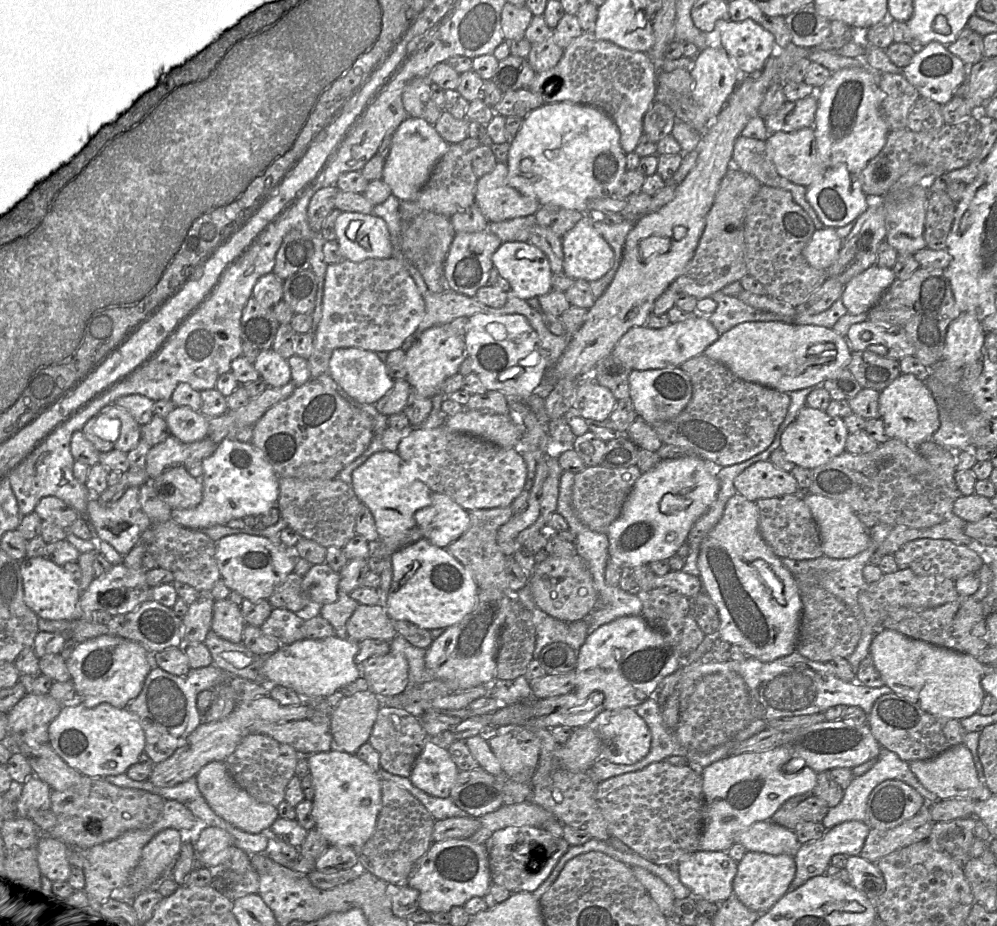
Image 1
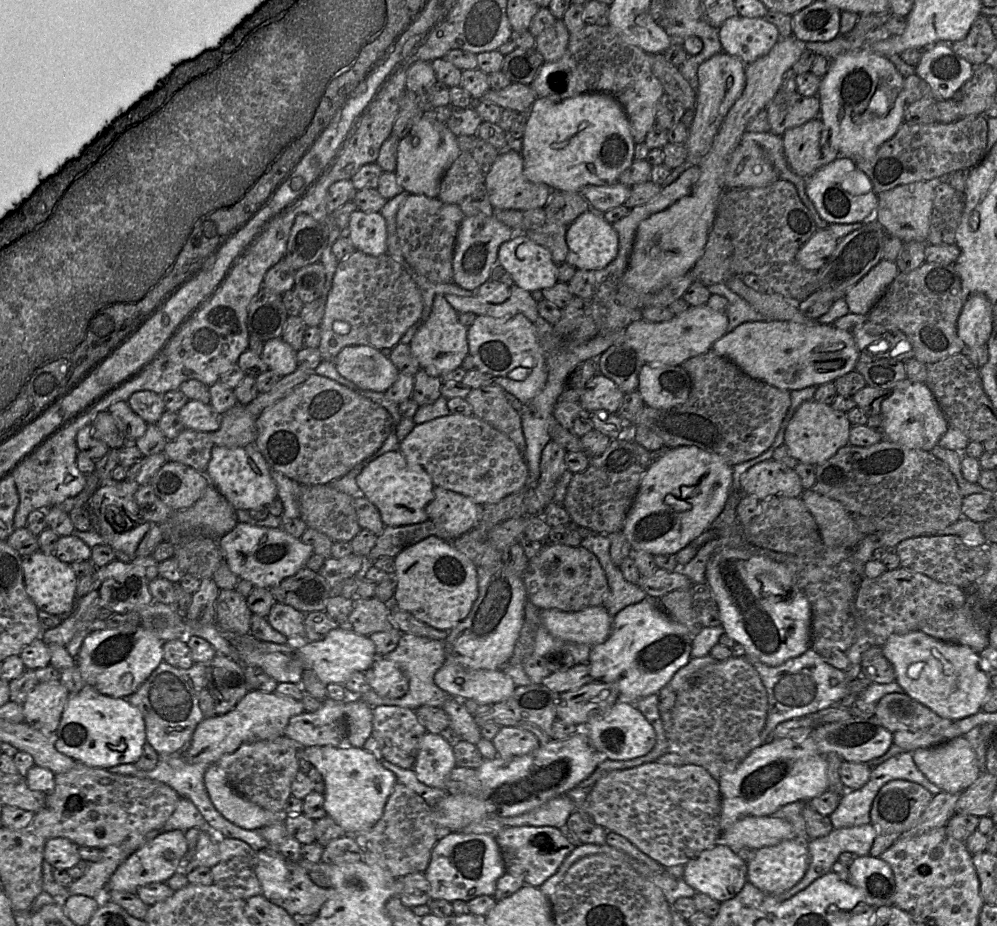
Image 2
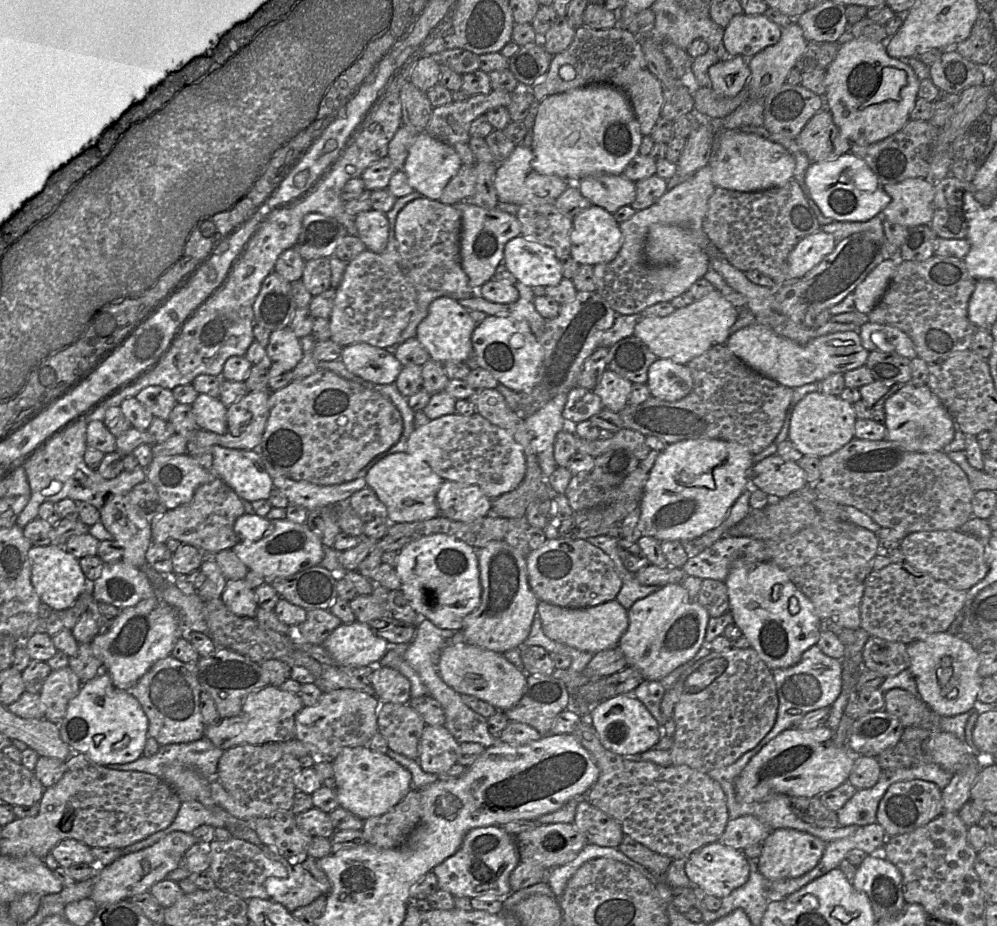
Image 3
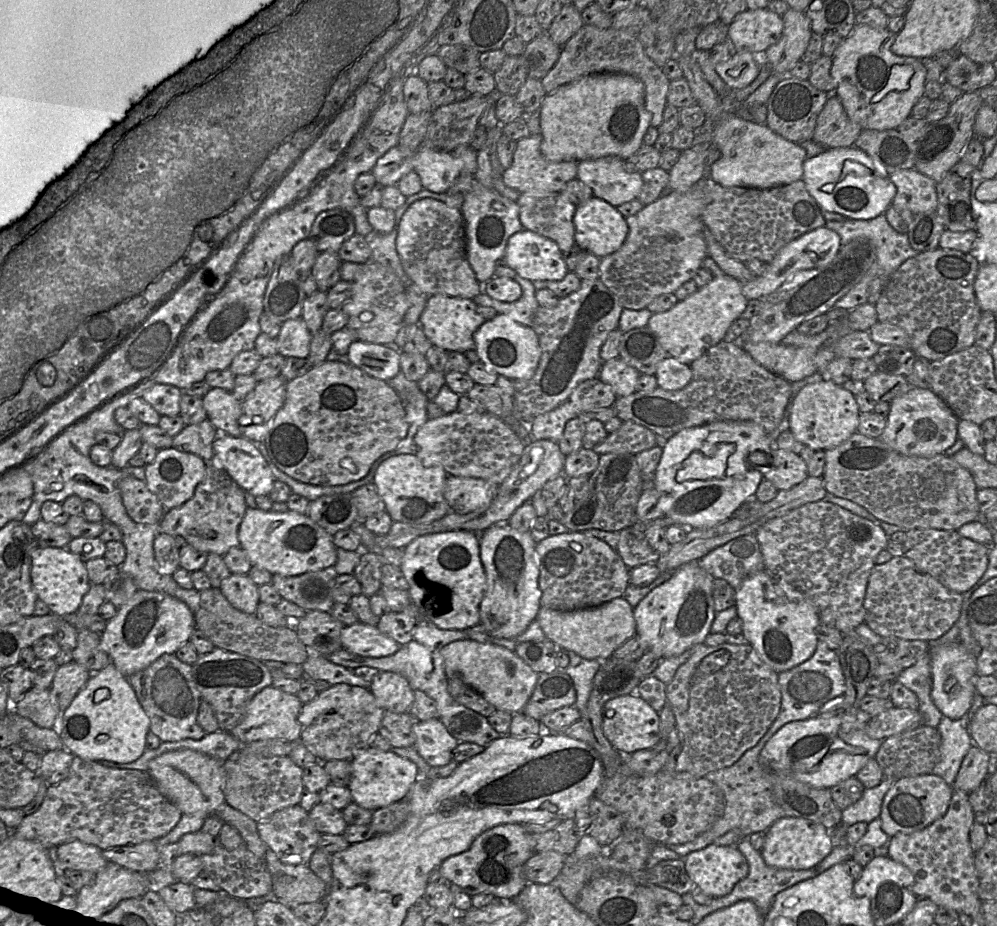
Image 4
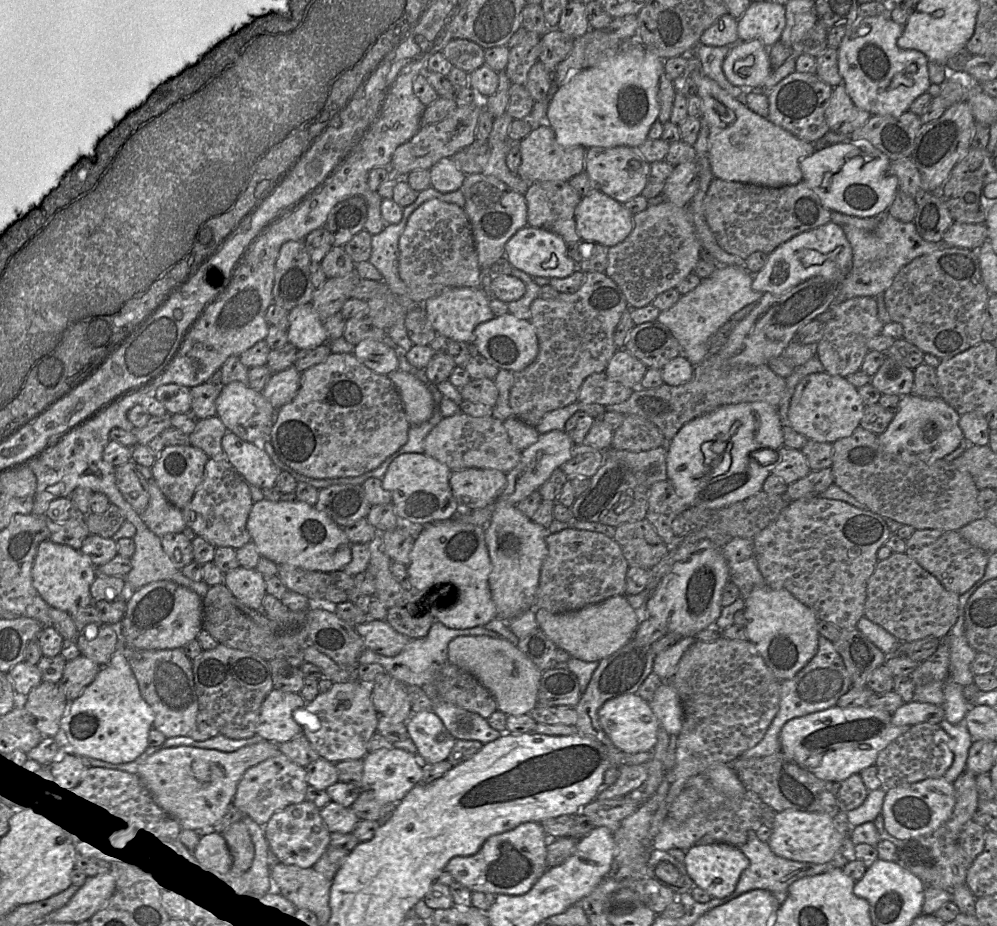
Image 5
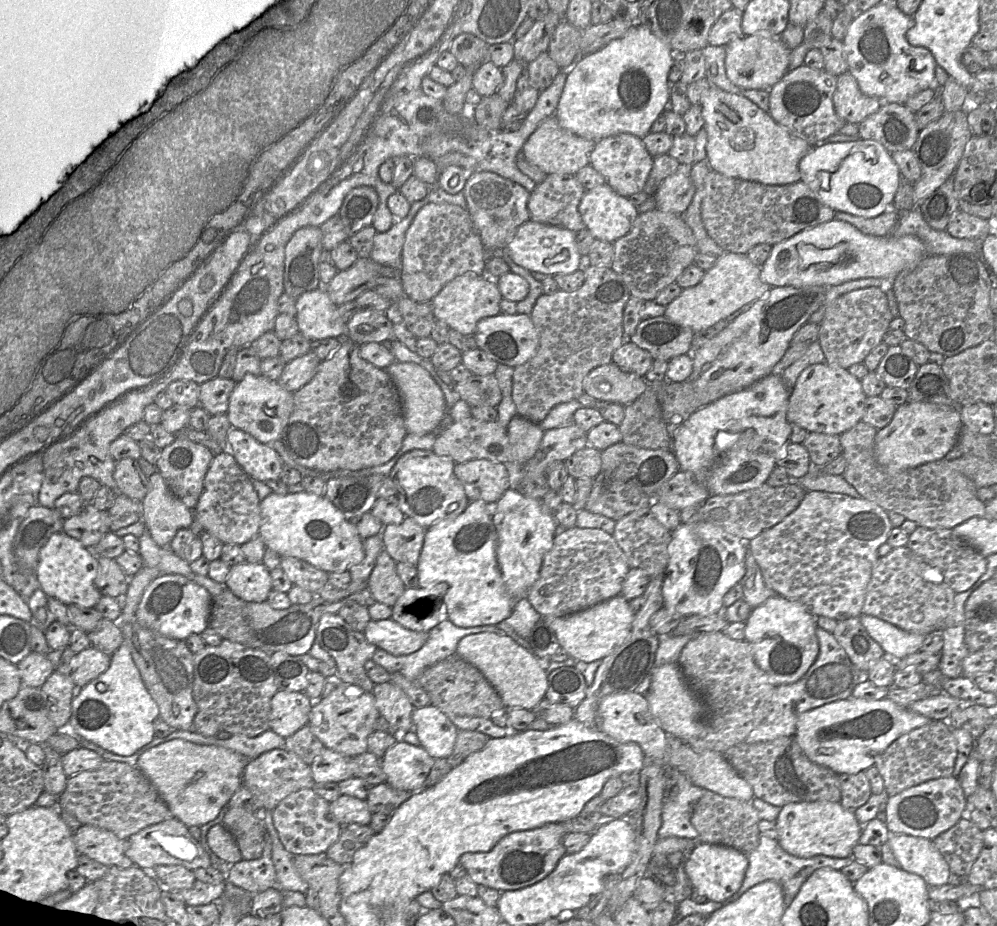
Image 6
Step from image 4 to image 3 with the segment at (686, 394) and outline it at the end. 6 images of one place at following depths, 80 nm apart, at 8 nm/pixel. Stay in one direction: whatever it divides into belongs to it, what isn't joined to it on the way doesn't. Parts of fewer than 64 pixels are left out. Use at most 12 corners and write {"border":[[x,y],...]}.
{"border":[[723,344],[686,364],[691,391],[619,412],[666,445],[722,439],[752,455],[793,389]]}

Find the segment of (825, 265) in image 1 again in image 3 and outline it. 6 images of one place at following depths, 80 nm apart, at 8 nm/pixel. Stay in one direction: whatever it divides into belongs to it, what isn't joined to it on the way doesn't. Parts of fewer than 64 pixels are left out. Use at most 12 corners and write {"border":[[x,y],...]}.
{"border":[[819,230],[790,252],[786,280],[805,275],[836,246]]}

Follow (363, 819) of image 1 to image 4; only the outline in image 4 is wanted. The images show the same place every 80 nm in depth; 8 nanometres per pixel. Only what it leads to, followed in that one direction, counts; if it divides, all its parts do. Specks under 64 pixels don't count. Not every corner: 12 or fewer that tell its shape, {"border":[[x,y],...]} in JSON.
{"border":[[367,747],[350,762],[352,802],[371,811],[404,799],[415,763]]}

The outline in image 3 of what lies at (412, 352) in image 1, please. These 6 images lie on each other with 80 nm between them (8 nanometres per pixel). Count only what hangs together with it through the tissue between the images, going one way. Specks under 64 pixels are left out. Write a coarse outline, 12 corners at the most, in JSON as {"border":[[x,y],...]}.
{"border":[[449,294],[423,312],[415,338],[429,359],[465,362],[477,323]]}

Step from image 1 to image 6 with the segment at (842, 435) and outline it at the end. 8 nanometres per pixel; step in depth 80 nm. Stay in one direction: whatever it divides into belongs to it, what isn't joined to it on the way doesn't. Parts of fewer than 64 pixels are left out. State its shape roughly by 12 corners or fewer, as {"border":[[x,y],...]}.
{"border":[[848,369],[802,371],[787,420],[841,435],[861,421],[866,395]]}

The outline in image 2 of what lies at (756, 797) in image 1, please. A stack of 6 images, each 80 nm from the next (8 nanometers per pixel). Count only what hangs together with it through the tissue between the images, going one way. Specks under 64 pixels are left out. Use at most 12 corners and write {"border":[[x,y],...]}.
{"border":[[812,737],[769,740],[718,779],[720,826],[828,790]]}

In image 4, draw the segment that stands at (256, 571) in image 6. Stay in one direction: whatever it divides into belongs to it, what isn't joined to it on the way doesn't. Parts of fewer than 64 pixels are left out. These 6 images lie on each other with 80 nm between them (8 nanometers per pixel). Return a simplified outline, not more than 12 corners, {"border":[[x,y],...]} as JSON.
{"border":[[231,574],[220,589],[233,607],[255,614],[259,589],[247,574]]}

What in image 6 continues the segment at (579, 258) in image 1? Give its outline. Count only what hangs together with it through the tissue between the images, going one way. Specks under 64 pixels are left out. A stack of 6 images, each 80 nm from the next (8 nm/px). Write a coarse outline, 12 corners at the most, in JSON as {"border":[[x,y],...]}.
{"border":[[606,183],[585,191],[579,212],[595,240],[626,235],[638,216]]}

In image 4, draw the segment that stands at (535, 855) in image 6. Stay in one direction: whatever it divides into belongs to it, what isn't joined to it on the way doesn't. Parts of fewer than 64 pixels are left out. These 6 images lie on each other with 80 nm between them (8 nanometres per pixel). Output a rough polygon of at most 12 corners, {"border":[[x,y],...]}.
{"border":[[521,824],[479,834],[438,868],[466,893],[514,898],[535,836]]}

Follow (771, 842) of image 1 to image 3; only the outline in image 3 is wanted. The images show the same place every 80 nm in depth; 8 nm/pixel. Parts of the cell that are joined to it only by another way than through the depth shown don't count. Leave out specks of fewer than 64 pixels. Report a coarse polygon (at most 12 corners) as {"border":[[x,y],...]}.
{"border":[[755,816],[728,821],[719,842],[743,850],[772,830]]}

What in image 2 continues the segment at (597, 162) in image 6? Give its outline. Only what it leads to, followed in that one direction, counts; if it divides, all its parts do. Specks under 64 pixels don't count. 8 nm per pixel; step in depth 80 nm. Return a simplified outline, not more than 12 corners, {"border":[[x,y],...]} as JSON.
{"border":[[619,181],[579,191],[599,213],[624,205],[631,187]]}

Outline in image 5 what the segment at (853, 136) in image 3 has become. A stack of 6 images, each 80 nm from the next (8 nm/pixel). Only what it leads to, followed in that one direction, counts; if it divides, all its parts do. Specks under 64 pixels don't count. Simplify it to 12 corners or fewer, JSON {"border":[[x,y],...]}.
{"border":[[859,17],[838,47],[842,83],[871,115],[899,116],[930,86],[904,25]]}

